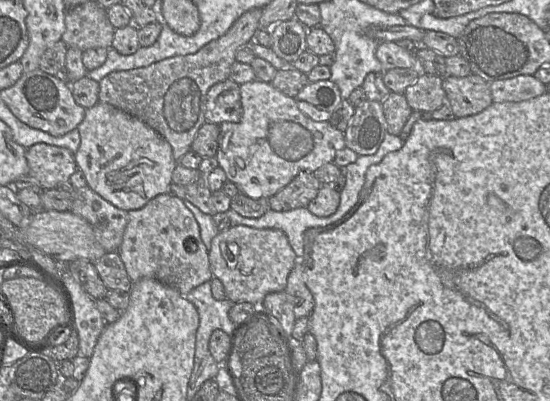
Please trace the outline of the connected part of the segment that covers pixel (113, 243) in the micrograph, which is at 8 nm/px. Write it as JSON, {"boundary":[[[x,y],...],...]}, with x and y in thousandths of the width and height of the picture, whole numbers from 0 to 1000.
{"boundary":[[[162,464],[129,469],[129,526],[156,546],[193,628],[215,626],[233,556],[233,526],[216,521]]]}

